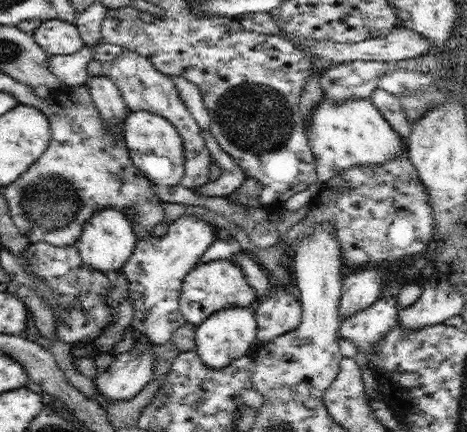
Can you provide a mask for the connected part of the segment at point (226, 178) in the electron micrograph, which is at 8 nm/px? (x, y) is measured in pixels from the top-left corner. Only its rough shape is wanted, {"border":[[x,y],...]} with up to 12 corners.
{"border":[[201,131],[210,157],[221,168],[217,181],[196,189],[207,197],[229,197],[245,181],[243,169]]}

